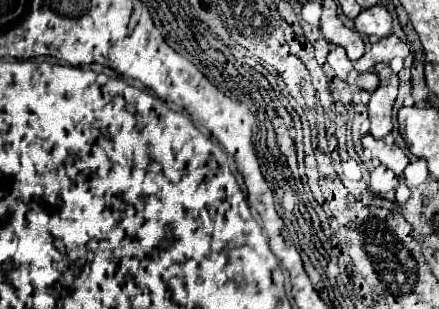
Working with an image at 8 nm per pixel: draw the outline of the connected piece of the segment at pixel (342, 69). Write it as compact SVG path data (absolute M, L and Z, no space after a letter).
M334 47L328 55L328 65L334 69L334 73L340 77L340 79L346 79L348 71L352 69L352 61L346 57L346 51L342 47Z

